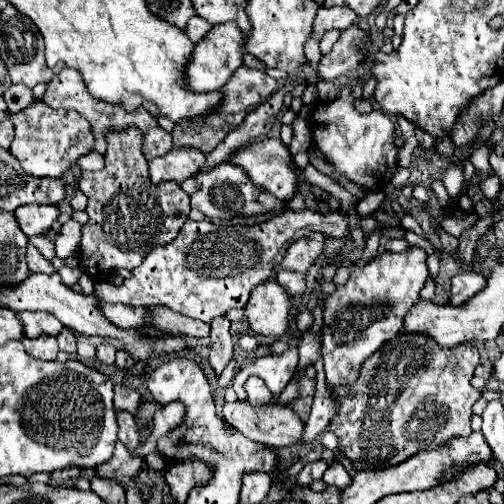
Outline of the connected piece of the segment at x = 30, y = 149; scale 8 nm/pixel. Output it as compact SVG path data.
M36 101L28 109L10 115L10 121L16 133L10 153L20 161L28 175L62 177L80 157L94 151L92 127L74 109L52 109L44 101Z

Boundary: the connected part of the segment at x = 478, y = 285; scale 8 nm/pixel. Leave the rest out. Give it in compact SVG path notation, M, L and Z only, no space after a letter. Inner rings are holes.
M462 271L452 279L452 291L450 291L450 303L462 305L470 297L474 297L478 291L486 287L486 277L476 271Z

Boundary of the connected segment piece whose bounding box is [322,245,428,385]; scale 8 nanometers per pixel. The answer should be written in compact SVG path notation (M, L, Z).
M418 245L408 247L402 253L380 253L372 257L366 265L352 265L350 267L350 277L344 285L338 285L332 295L324 299L324 341L322 341L322 359L324 359L324 369L326 369L326 383L350 383L356 379L356 371L360 371L360 363L368 359L374 351L380 349L384 341L390 337L396 337L404 315L410 311L414 303L420 301L420 289L424 287L428 279L428 265L426 265L426 251Z

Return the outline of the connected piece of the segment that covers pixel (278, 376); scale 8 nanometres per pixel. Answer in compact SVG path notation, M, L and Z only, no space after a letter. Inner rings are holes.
M290 341L290 349L286 353L260 357L254 361L254 365L246 363L242 369L238 369L238 373L232 381L232 387L238 395L238 399L246 401L244 383L250 375L256 375L266 383L266 387L270 389L272 395L280 395L284 391L284 387L292 381L296 367L298 367L298 349L296 349L296 343Z

